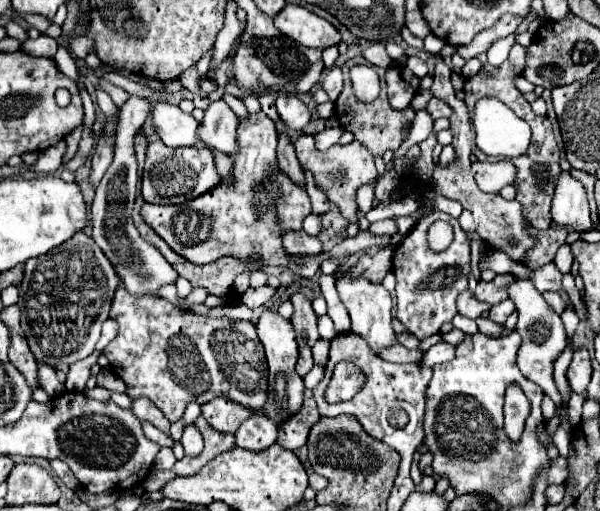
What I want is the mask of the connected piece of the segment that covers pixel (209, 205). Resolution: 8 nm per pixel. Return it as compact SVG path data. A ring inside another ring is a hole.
M264 112L248 114L246 118L238 118L238 122L234 184L222 182L222 186L216 186L208 194L180 206L144 204L140 216L176 254L188 258L190 262L210 264L222 256L232 256L238 260L256 257L264 264L270 264L272 260L274 266L286 266L300 278L310 280L316 276L324 256L306 258L304 266L296 260L290 260L282 246L280 230L276 228L276 208L270 206L266 212L260 212L260 207L256 208L252 204L254 192L258 188L256 182L260 182L260 178L264 180L268 174L272 174L272 170L276 170L276 126Z

